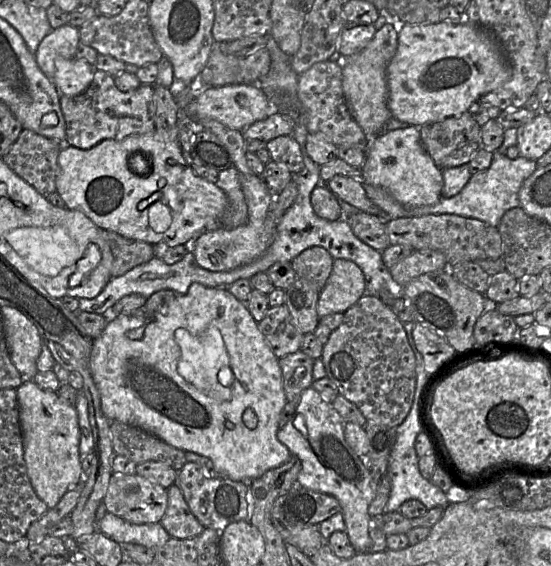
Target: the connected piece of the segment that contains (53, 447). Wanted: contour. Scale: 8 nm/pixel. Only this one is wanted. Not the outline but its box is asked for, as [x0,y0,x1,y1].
[16,380,83,509]

